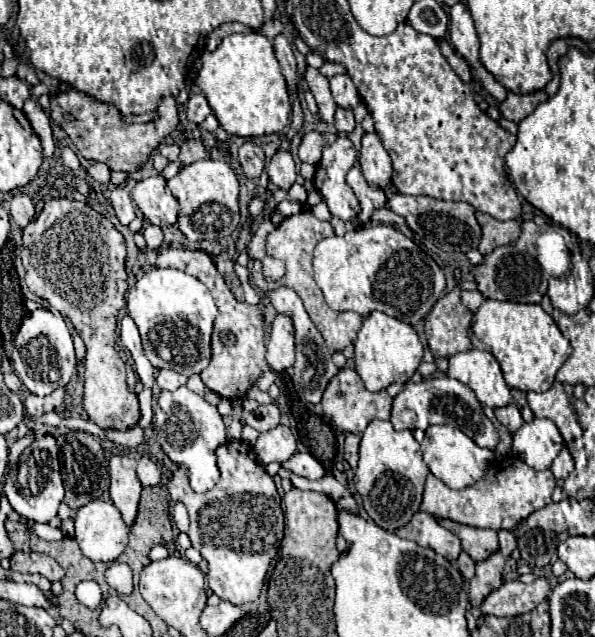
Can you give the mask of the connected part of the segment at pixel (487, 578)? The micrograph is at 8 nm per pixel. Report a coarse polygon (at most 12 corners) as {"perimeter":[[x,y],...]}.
{"perimeter":[[496,551],[476,563],[470,581],[471,612],[502,585],[504,557]]}

